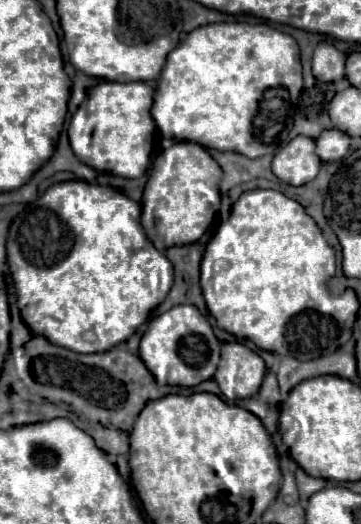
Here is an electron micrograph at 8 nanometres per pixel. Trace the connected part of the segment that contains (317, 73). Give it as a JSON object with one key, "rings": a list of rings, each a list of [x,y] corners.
{"rings":[[[321,42],[313,52],[313,76],[321,82],[337,82],[345,76],[345,54],[333,44]]]}

